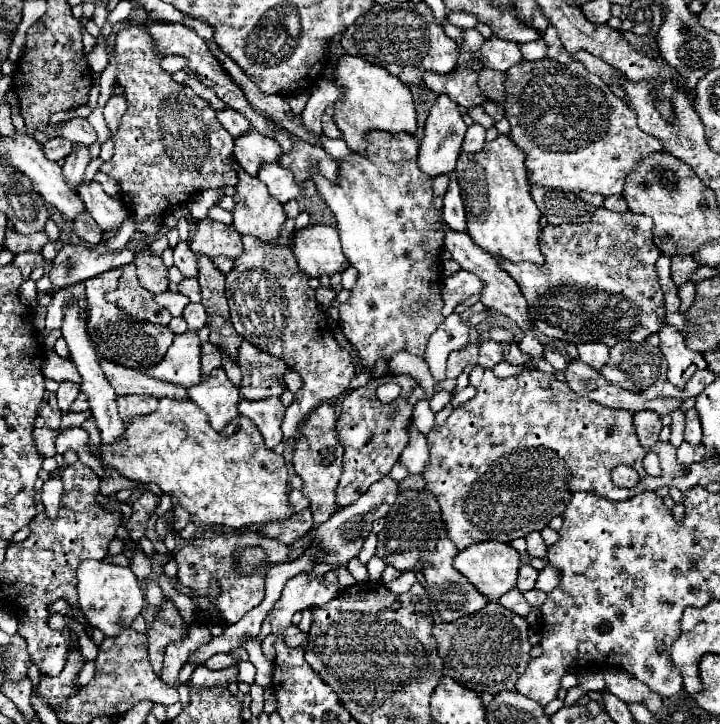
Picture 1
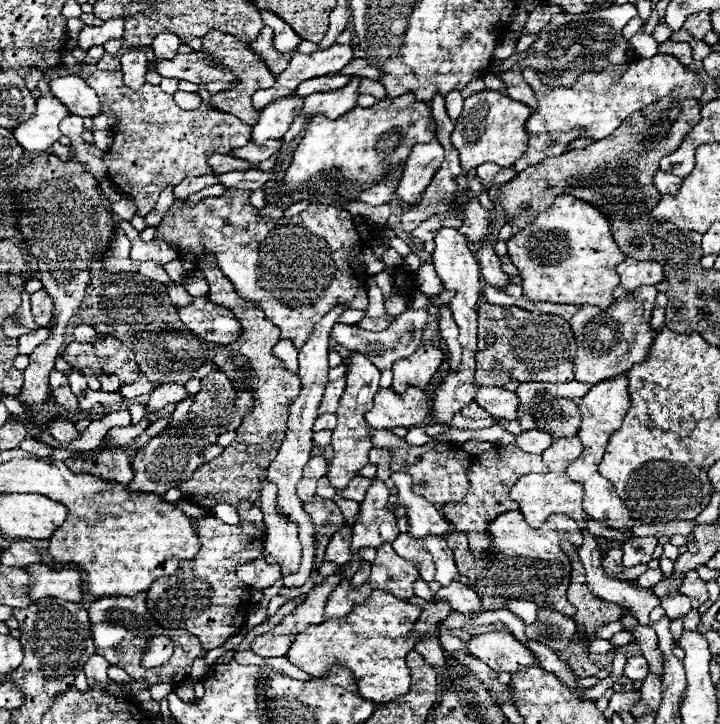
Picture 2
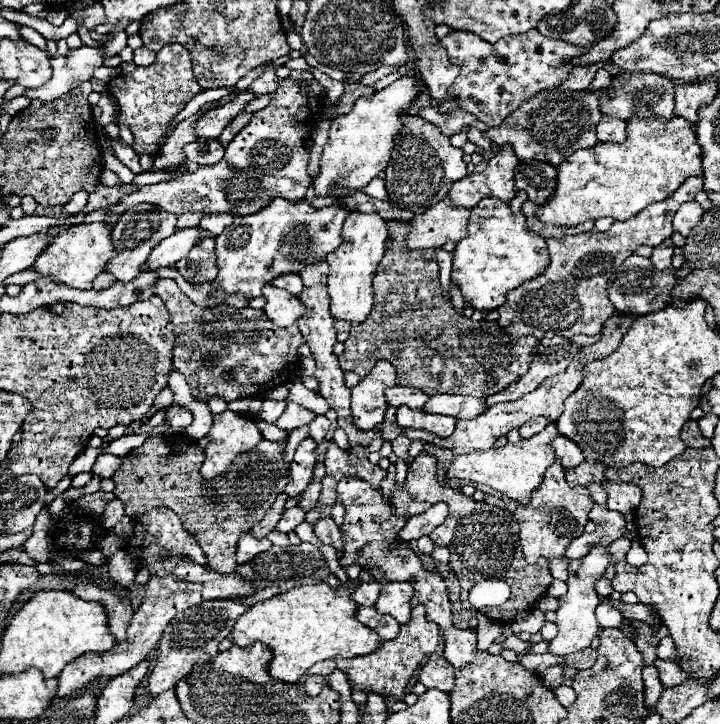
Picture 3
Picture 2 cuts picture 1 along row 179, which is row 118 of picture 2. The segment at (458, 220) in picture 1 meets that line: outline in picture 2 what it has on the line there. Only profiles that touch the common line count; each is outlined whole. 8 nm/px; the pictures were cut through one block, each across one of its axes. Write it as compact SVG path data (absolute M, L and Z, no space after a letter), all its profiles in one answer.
M450 92L446 96L446 108L448 108L448 114L452 116L452 120L456 120L460 116L462 104L464 104L464 98L460 96L460 92Z

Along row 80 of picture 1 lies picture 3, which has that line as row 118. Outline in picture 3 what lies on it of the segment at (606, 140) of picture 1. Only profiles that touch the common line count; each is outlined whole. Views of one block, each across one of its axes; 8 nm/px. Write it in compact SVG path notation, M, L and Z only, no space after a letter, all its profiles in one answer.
M580 90L580 92L540 92L520 104L508 118L504 118L502 126L490 128L486 138L496 142L498 146L510 144L520 160L544 160L552 166L560 166L572 152L580 148L596 146L596 126L602 122L600 110L600 96L606 90Z

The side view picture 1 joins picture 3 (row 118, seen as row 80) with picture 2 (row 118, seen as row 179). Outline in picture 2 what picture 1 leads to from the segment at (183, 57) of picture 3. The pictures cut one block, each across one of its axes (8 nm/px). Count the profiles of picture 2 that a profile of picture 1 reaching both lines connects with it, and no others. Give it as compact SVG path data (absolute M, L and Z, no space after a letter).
M94 70L86 84L92 86L100 98L100 108L104 112L114 112L114 142L112 146L102 154L102 160L106 164L106 176L110 182L114 182L126 196L130 196L136 202L136 214L146 216L156 200L158 194L168 188L180 184L184 178L190 176L206 176L214 174L214 170L208 166L210 154L232 154L232 148L242 148L250 142L252 126L236 120L236 116L228 116L224 112L218 112L214 108L208 108L204 102L196 110L182 110L176 106L172 94L166 94L160 90L160 86L144 84L140 90L130 90L122 82L122 72L106 72L106 70Z

